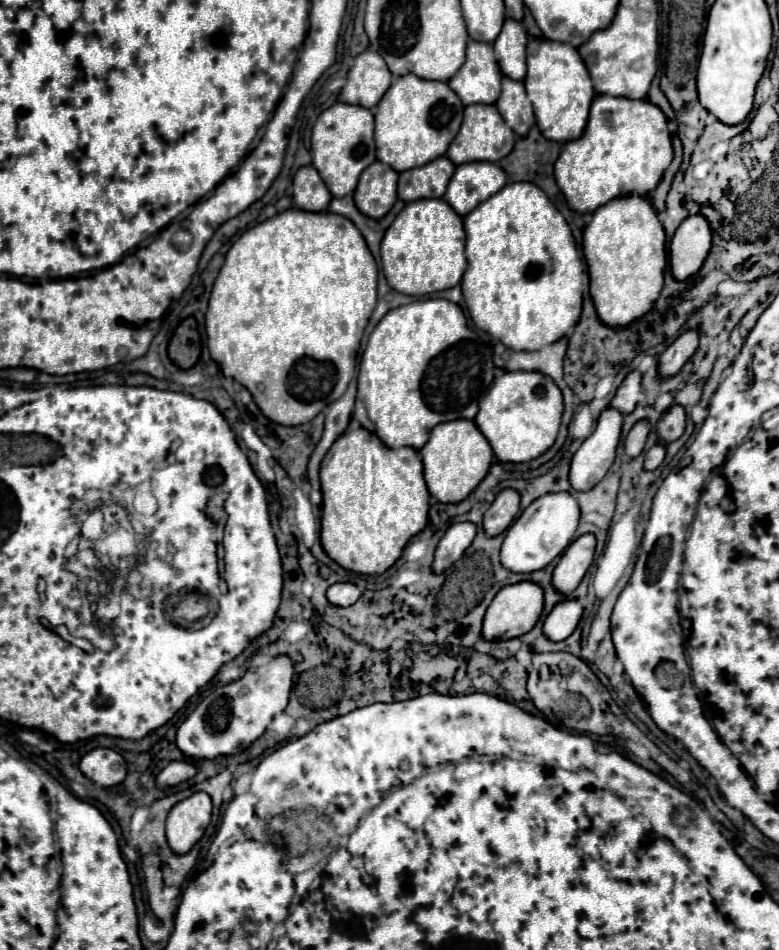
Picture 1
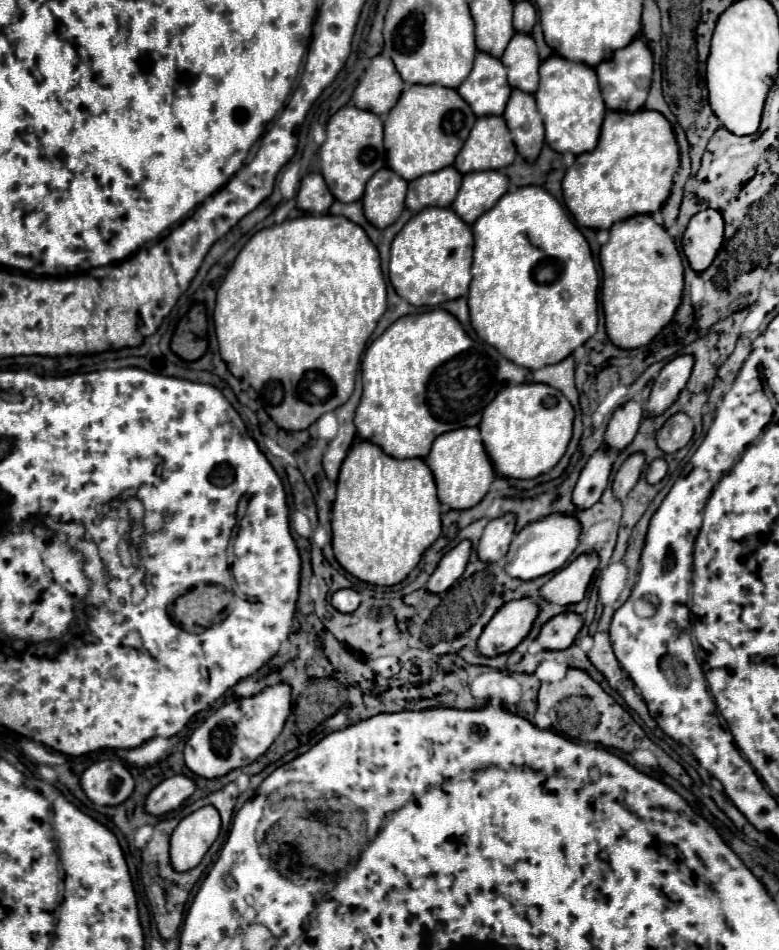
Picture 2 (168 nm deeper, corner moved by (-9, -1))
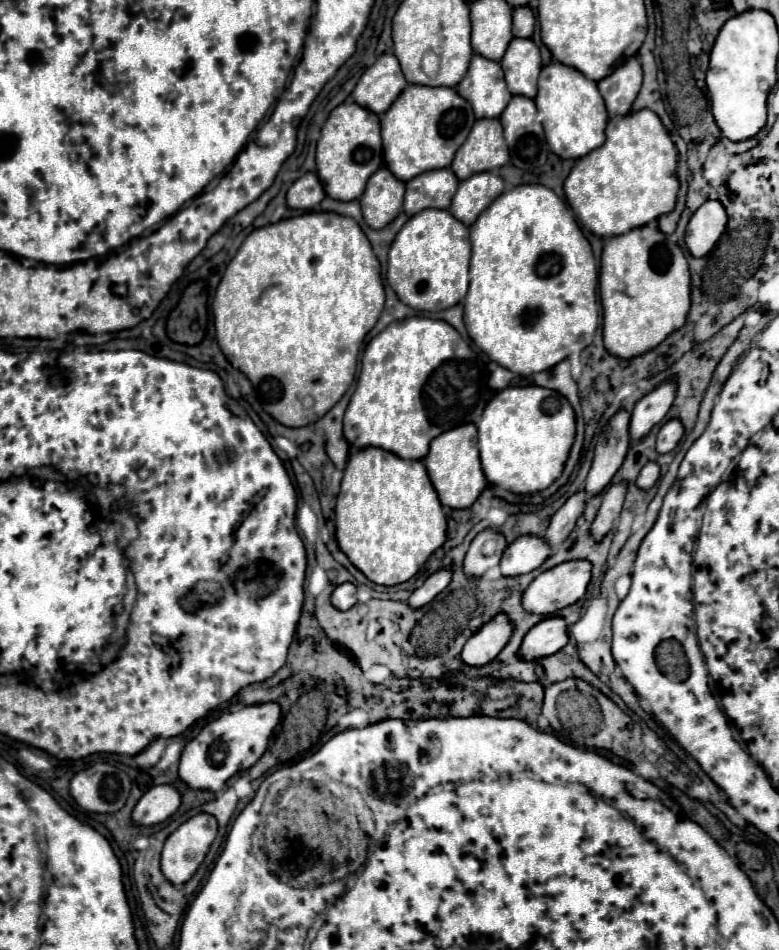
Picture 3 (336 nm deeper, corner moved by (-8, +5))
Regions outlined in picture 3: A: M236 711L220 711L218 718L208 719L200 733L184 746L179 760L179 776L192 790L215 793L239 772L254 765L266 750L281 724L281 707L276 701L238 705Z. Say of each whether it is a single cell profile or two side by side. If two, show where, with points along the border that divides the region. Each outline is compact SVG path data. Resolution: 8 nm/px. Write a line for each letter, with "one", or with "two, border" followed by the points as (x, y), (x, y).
A: one

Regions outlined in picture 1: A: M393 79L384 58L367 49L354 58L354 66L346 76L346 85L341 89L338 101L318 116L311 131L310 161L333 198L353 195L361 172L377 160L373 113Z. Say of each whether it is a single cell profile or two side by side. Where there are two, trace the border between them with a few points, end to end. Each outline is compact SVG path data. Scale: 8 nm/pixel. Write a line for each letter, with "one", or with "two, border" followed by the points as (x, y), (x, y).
A: two, border (338, 101), (356, 104), (373, 109)

